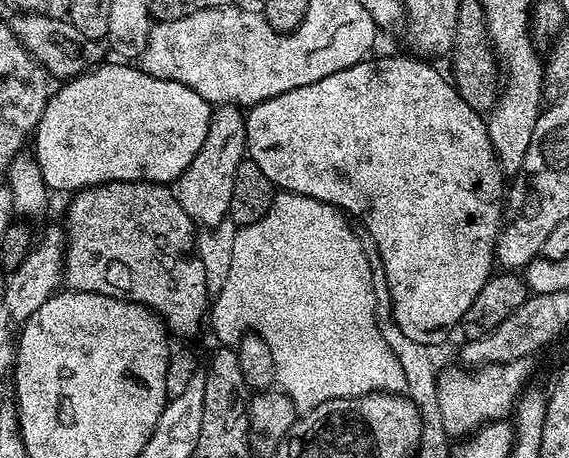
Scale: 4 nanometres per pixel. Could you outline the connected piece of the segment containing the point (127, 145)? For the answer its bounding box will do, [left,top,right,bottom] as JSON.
[33,61,213,193]

